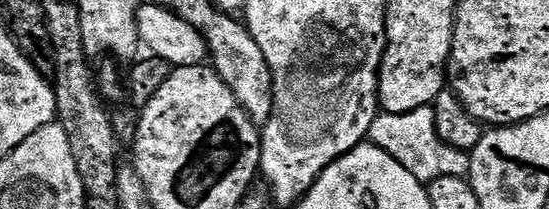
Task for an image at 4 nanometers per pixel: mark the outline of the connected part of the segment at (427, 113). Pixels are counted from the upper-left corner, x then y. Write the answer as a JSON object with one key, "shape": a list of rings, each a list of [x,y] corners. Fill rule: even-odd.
{"shape":[[[432,106],[402,114],[378,113],[369,129],[368,141],[387,152],[387,156],[399,160],[399,164],[403,164],[403,168],[407,168],[407,172],[411,172],[411,176],[423,184],[439,180],[439,176],[464,178],[469,173],[469,154],[439,140],[439,132],[435,132],[435,112]]]}

